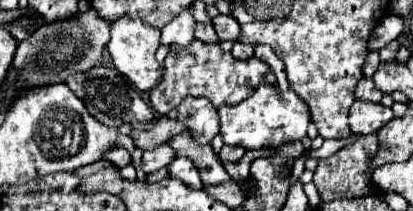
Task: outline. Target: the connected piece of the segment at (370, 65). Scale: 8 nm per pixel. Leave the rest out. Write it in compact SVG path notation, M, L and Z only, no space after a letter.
M378 51L370 52L363 66L364 77L372 77L379 66L380 58Z

